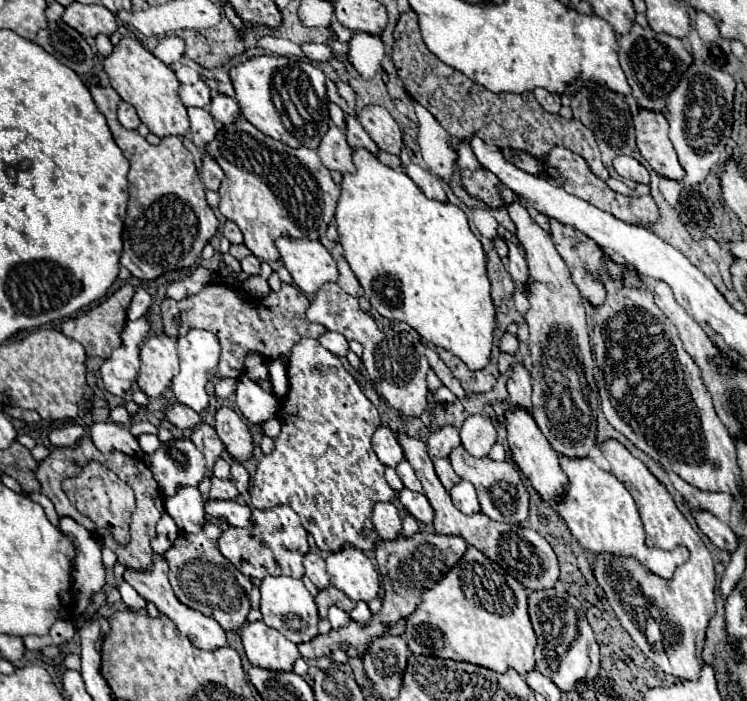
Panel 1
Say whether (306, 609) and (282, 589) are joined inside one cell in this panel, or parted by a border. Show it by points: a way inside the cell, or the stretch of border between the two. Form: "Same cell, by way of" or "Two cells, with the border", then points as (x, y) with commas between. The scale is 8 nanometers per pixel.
Same cell, by way of (293, 601)

